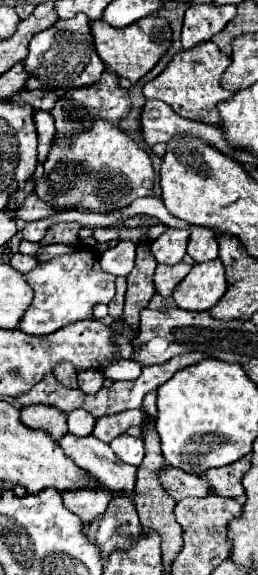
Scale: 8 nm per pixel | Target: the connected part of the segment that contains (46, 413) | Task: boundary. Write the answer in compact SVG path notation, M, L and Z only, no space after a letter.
M33 404L21 408L21 422L29 428L47 430L55 440L59 440L67 432L67 414L47 404Z

